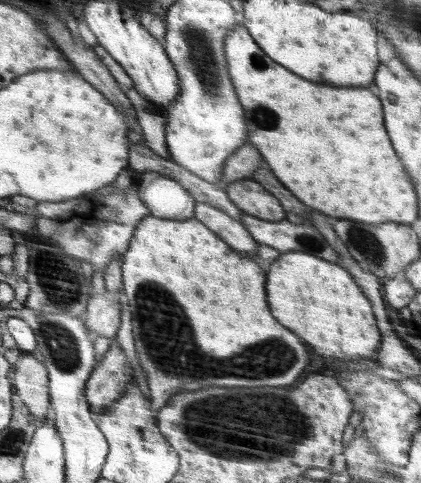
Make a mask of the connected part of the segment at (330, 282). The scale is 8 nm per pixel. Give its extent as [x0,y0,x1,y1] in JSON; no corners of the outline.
[268,251,381,360]

